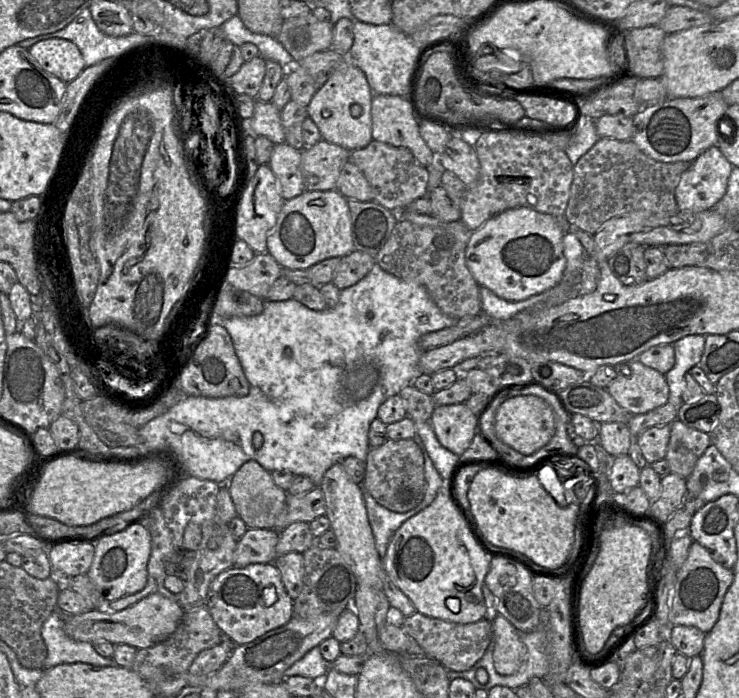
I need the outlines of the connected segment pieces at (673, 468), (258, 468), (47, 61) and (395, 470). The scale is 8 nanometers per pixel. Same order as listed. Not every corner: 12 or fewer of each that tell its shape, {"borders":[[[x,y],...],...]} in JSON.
{"borders":[[[675,419],[665,454],[685,479],[710,444],[708,433]],[[255,460],[226,482],[248,529],[274,529],[286,491]],[[67,39],[37,42],[29,52],[64,83],[85,69],[81,51]],[[413,439],[370,448],[362,489],[406,513],[427,490]]]}

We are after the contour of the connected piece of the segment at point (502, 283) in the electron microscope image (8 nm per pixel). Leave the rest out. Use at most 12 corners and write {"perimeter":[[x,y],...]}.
{"perimeter":[[508,209],[470,233],[466,265],[507,301],[556,286],[564,231]]}

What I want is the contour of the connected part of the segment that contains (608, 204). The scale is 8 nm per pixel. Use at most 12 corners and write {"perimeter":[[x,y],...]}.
{"perimeter":[[600,138],[563,217],[594,235],[637,210],[674,215],[690,164]]}

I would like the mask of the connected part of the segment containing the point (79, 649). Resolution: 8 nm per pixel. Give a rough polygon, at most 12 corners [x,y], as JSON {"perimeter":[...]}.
{"perimeter":[[56,609],[43,623],[42,669],[70,663],[118,666],[92,643],[71,639]]}

